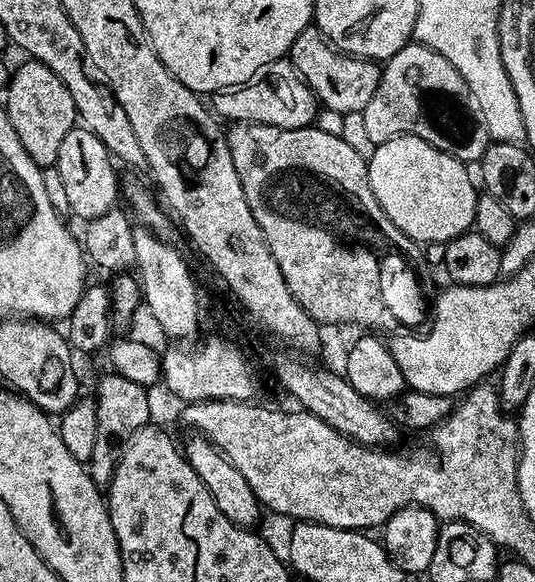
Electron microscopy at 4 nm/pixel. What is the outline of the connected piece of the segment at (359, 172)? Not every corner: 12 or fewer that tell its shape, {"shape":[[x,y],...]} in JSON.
{"shape":[[232,122],[249,212],[313,321],[359,318],[349,270],[421,270],[368,161],[312,124]]}

